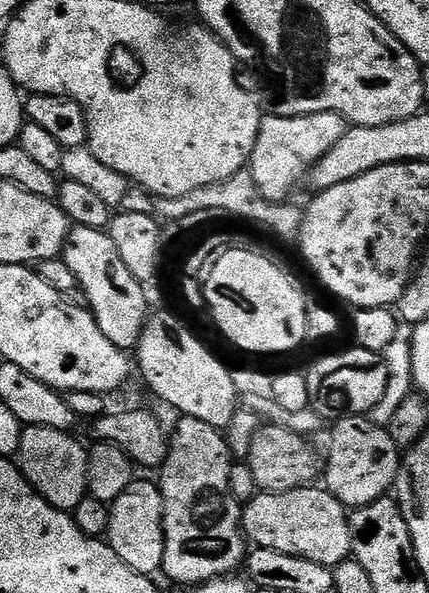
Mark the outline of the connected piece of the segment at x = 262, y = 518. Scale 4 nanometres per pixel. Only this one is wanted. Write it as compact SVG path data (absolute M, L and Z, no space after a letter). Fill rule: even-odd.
M325 487L293 489L287 493L258 492L252 500L245 502L242 531L251 546L312 559L312 563L331 567L351 560L354 552L350 513Z

